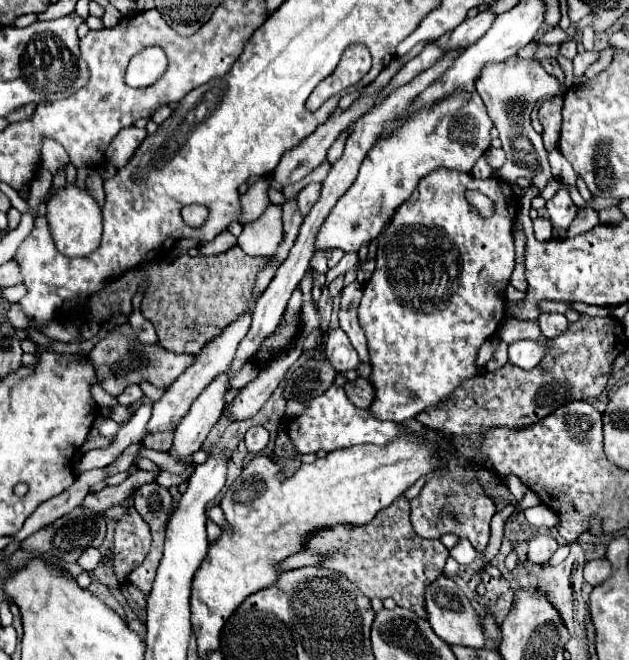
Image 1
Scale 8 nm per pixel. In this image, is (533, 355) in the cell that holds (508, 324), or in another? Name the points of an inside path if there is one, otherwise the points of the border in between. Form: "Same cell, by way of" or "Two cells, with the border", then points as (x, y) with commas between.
Two cells, with the border (508, 346), (511, 345), (511, 343), (515, 343), (515, 341), (521, 341), (521, 339), (544, 339)

